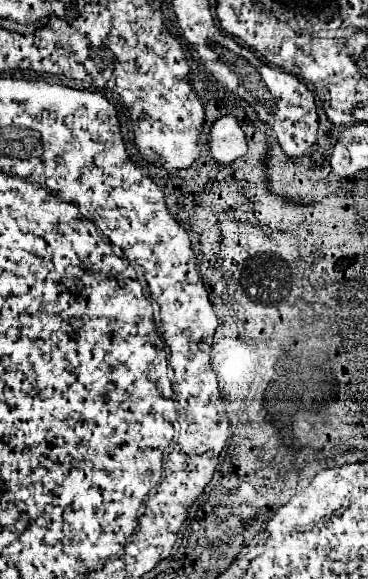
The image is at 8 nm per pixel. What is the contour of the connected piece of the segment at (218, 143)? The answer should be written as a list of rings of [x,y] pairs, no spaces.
[[[221,116],[209,130],[209,150],[215,162],[229,164],[247,152],[247,140],[233,116]]]

